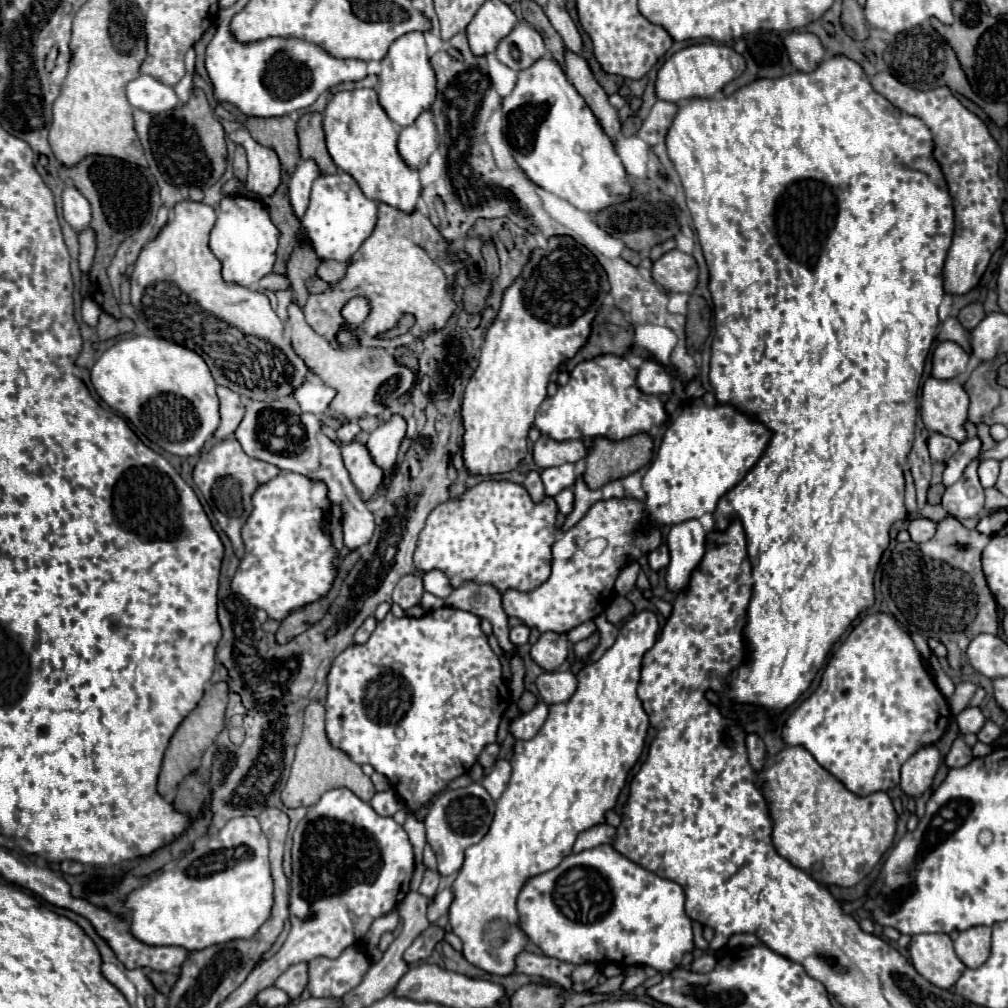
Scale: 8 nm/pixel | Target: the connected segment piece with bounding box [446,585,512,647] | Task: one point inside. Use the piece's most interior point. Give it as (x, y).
(482, 600)

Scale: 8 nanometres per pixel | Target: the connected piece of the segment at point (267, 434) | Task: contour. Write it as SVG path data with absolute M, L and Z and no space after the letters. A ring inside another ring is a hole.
M282 397L280 401L276 399L272 403L246 401L246 415L240 427L236 429L234 437L240 441L244 453L254 459L262 459L280 469L326 481L332 505L340 503L344 511L342 523L344 523L346 547L360 549L362 545L370 543L374 533L374 517L368 511L362 493L350 481L350 475L342 463L340 445L322 433L322 423L316 415L304 413L292 397Z

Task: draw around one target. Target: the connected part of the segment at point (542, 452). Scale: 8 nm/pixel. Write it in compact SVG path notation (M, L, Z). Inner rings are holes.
M540 437L534 443L534 463L540 469L556 467L562 463L576 463L586 457L586 447L582 441L554 441L550 437Z

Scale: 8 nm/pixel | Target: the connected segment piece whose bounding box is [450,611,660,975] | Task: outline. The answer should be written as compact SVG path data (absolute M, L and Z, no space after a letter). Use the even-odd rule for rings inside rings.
M640 611L628 617L620 627L614 645L596 663L590 663L576 675L578 687L574 695L564 703L550 705L548 719L536 737L516 741L514 757L510 761L512 777L506 791L496 801L494 821L486 837L466 849L464 865L452 885L454 903L450 907L450 925L464 943L466 961L476 967L492 975L510 975L514 971L514 959L528 943L526 933L518 925L516 911L516 897L522 885L530 877L560 865L562 859L572 853L576 835L592 825L604 823L604 813L616 805L618 793L622 791L630 769L638 761L648 735L650 723L642 701L636 695L636 685L640 681L642 657L656 643L658 631L660 623L652 611Z

